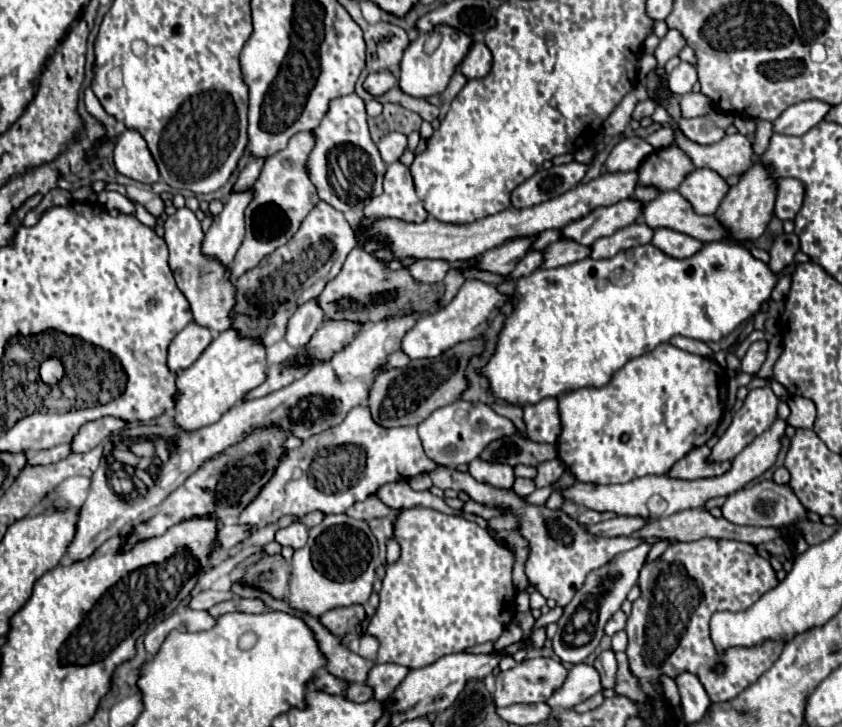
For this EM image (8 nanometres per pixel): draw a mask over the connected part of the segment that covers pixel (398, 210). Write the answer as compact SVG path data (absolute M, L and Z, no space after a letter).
M400 160L388 166L384 176L384 192L364 208L362 216L392 216L398 220L408 220L410 224L422 224L430 218L424 204L420 204L420 196L416 196L408 168L410 166Z

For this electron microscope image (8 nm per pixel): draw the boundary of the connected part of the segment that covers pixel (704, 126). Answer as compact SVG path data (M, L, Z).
M674 94L668 96L668 100L656 100L656 102L660 102L660 106L664 106L668 110L668 114L672 116L672 120L678 124L678 128L682 130L682 134L688 140L698 142L702 146L722 140L724 138L724 130L732 124L732 116L684 118L680 114L680 106L678 106L678 100L674 98Z

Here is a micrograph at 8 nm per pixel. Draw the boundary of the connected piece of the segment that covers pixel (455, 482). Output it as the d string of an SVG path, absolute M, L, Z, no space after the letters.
M436 468L430 472L430 478L434 486L446 490L452 488L456 492L466 492L474 502L496 506L504 514L512 514L518 522L518 534L528 542L530 554L524 562L524 572L530 580L530 584L544 596L556 600L558 606L566 606L574 590L580 590L580 584L584 584L584 576L588 572L602 568L612 560L616 554L636 548L636 544L656 544L660 538L632 538L632 536L616 536L616 538L604 538L604 536L592 536L586 526L582 526L578 520L568 516L562 510L550 510L548 506L534 506L528 504L524 498L520 498L514 490L500 490L500 488L488 488L488 484L480 484L478 480L472 480L468 472L458 472L454 468Z

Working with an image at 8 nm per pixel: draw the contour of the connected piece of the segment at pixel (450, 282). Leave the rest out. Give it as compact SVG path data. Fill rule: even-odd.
M450 268L446 278L444 278L446 294L444 294L444 300L442 300L440 306L446 306L456 296L456 292L462 288L462 284L464 284L464 276L460 276L460 270L458 268Z

